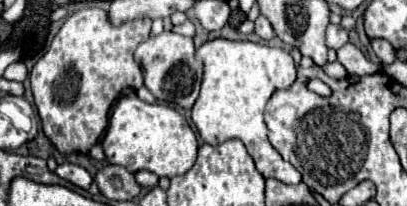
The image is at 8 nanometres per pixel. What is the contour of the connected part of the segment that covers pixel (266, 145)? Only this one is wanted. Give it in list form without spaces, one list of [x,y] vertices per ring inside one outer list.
[[[213,38],[197,48],[197,56],[203,58],[205,74],[191,120],[195,122],[201,138],[213,146],[229,138],[239,138],[265,178],[277,178],[285,184],[299,184],[301,174],[271,146],[263,122],[265,104],[273,92],[287,90],[295,82],[295,64],[291,54],[283,48],[261,46],[249,40]]]

